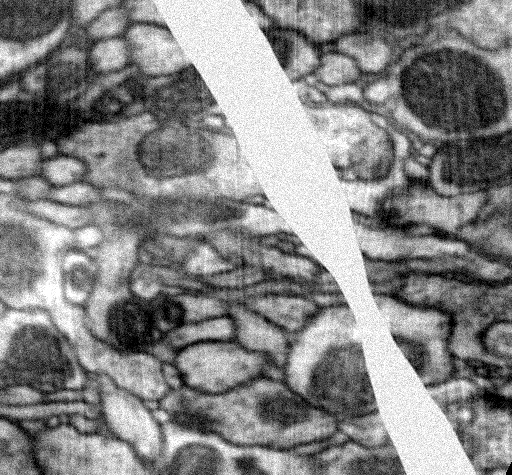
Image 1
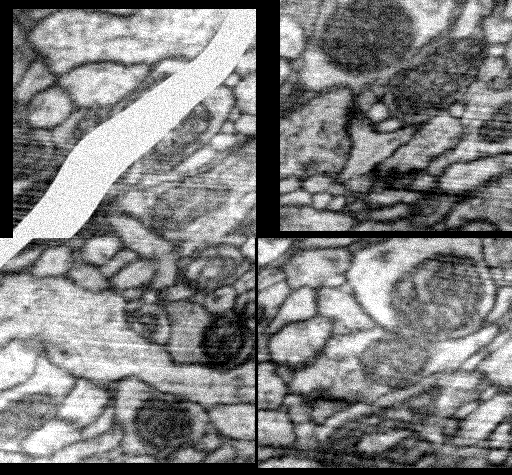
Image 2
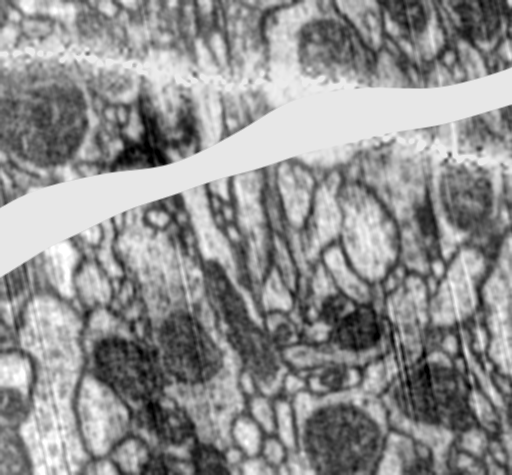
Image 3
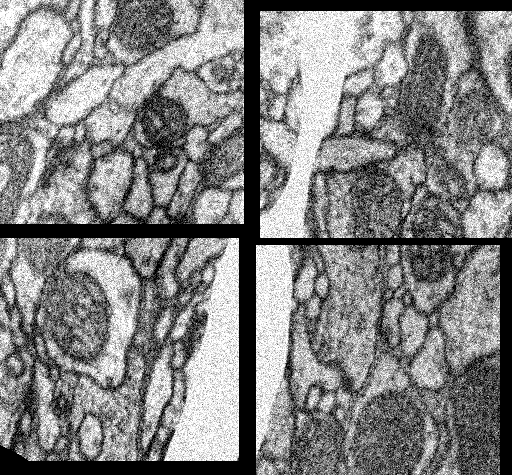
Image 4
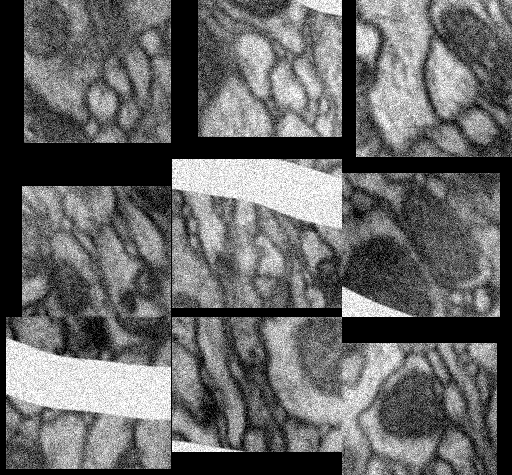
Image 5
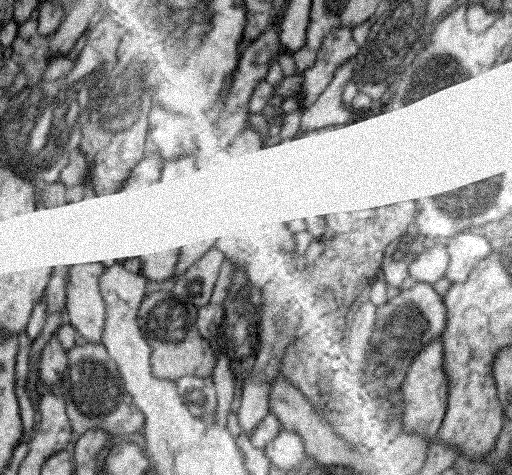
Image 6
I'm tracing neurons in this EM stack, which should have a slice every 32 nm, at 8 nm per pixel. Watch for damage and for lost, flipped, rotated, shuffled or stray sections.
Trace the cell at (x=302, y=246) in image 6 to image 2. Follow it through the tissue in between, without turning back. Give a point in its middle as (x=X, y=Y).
(x=299, y=196)

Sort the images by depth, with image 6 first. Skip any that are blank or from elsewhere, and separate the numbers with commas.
6, 2, 4, 5, 1, 3

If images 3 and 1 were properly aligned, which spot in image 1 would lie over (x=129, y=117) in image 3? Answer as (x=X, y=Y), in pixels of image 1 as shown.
(x=419, y=166)

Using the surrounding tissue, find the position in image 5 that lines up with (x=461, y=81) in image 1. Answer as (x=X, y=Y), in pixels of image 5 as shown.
(x=371, y=286)

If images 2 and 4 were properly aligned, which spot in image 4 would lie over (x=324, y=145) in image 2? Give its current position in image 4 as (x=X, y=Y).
(x=336, y=339)

